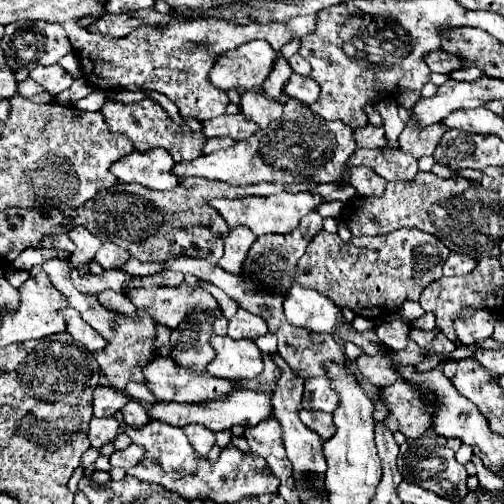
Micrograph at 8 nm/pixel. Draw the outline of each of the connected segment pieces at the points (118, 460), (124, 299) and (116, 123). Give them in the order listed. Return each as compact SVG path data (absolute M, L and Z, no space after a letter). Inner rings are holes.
M130 444L126 450L116 450L112 456L110 456L110 464L112 466L120 466L124 470L136 466L144 456L144 448L136 446L136 444Z
M108 290L108 292L100 292L96 298L100 300L100 304L102 304L102 306L114 308L114 310L128 312L130 308L134 308L134 306L132 306L132 302L128 300L128 296L126 296L126 294L120 294L120 292L112 292L112 290Z
M110 98L102 108L100 108L102 114L106 114L106 122L110 126L112 132L124 132L132 142L134 142L134 148L140 150L140 152L146 152L146 150L152 150L152 148L166 148L174 162L182 162L182 160L194 160L200 156L202 152L202 146L206 142L204 134L202 132L192 132L190 128L186 126L178 126L174 124L174 120L166 114L166 110L154 102L150 98L142 100L142 102L134 102L134 104L122 104L114 98Z

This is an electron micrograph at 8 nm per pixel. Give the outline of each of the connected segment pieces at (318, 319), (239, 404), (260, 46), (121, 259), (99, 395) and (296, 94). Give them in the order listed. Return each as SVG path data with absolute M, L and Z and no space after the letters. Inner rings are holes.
M292 284L284 294L284 314L292 326L302 326L310 332L336 334L338 324L344 322L342 310L336 308L326 296Z
M236 390L228 400L220 402L204 402L204 404L154 404L148 408L148 416L150 420L160 420L172 426L188 426L188 424L202 424L206 428L210 428L212 432L220 432L220 430L230 430L232 426L240 424L240 426L254 426L260 420L266 420L272 416L272 400L270 400L270 392L252 392L252 390Z
M252 40L236 50L226 52L224 56L218 56L208 80L222 90L258 90L268 78L274 60L276 52L268 42Z
M104 242L100 246L100 250L96 252L96 262L108 270L108 268L120 268L124 262L128 260L128 252L124 252L122 248L118 248L112 242Z
M98 386L94 392L94 416L104 418L104 416L114 416L130 398L124 396L122 392L114 390L114 388L106 388L106 386Z
M292 74L284 92L290 98L296 98L304 104L312 104L318 96L320 96L320 86L310 78L310 76L300 76L300 74Z

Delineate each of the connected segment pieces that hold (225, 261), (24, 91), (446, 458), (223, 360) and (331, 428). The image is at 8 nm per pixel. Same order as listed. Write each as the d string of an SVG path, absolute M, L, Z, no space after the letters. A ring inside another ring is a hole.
M232 228L224 244L224 256L220 258L218 266L230 274L240 276L244 260L248 256L248 248L254 244L254 240L256 236L252 236L248 228Z
M26 78L24 82L20 82L20 88L18 92L24 96L24 98L32 98L32 96L38 96L44 92L44 88L40 88L38 82L34 82L32 78Z
M420 436L418 440L406 440L400 446L400 454L398 454L398 468L404 480L418 484L424 490L432 490L434 494L438 494L440 498L448 498L452 502L462 500L468 494L466 488L466 468L462 464L456 462L454 452L446 446L438 446L434 436Z
M214 334L210 344L216 350L216 358L206 366L208 374L224 380L252 380L262 372L262 352L254 340L232 340Z
M302 410L300 412L300 420L310 428L314 430L324 442L328 438L334 436L336 432L336 426L332 422L332 414L326 414L326 412L316 412L316 410Z

